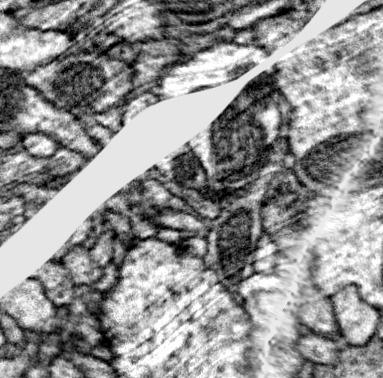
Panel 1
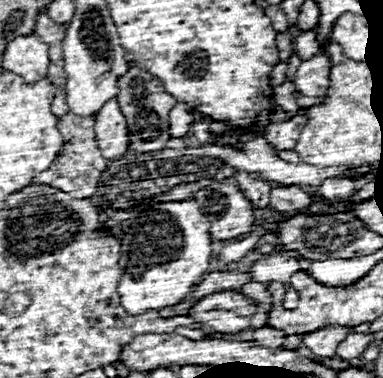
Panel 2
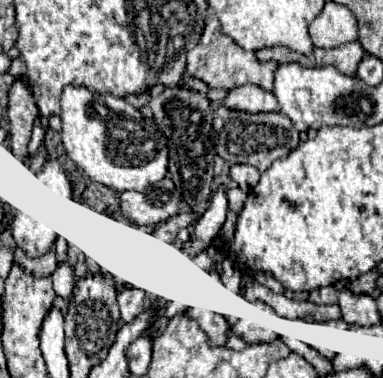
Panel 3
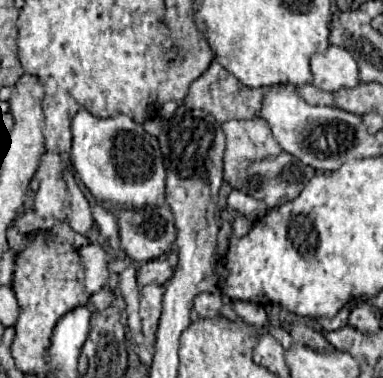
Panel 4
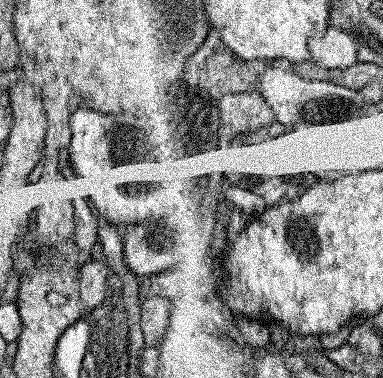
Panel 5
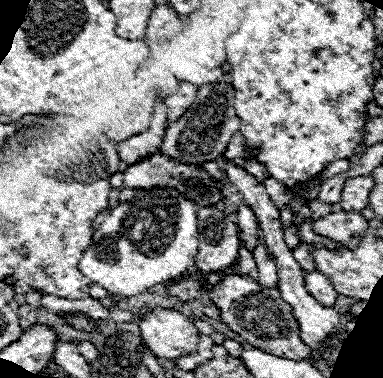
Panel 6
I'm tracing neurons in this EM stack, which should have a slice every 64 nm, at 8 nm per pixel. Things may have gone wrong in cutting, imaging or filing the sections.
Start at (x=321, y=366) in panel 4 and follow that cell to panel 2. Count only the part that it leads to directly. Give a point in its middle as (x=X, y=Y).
(x=332, y=1)

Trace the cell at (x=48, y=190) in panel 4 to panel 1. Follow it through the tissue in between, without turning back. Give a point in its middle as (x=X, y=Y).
(x=130, y=19)

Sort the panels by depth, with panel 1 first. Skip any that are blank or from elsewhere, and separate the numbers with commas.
1, 6, 3, 2, 5, 4

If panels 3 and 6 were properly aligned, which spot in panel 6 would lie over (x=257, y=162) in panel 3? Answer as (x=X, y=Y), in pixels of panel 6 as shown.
(x=230, y=131)

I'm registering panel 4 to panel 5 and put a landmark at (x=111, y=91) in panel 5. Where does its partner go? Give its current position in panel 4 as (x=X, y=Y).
(x=110, y=98)

